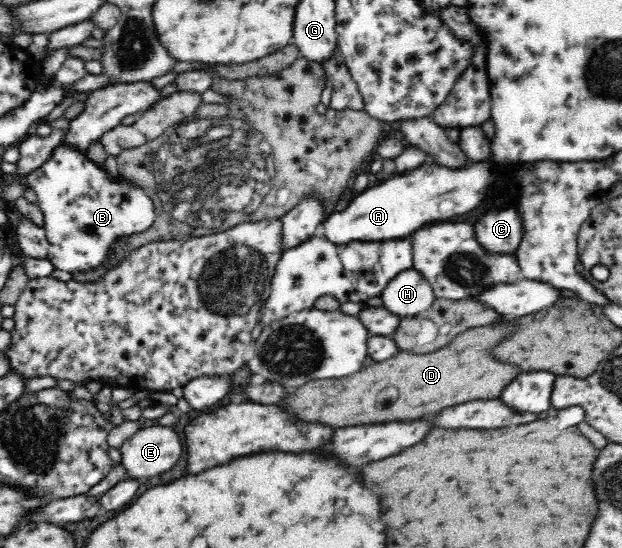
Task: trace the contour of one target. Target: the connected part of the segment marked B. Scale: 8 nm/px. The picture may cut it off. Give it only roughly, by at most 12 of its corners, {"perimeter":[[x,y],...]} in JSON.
{"perimeter":[[61,141],[26,175],[55,269],[86,276],[152,197]]}

